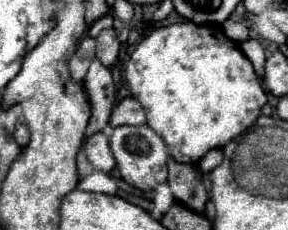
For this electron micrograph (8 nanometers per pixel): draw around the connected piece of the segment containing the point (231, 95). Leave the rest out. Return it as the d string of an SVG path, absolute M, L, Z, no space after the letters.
M179 22L153 28L137 44L126 66L127 84L133 98L139 100L147 112L147 124L165 140L169 156L183 164L199 164L211 148L223 148L257 120L261 106L267 102L267 94L261 88L249 58L241 52L237 42L229 40L215 26Z

